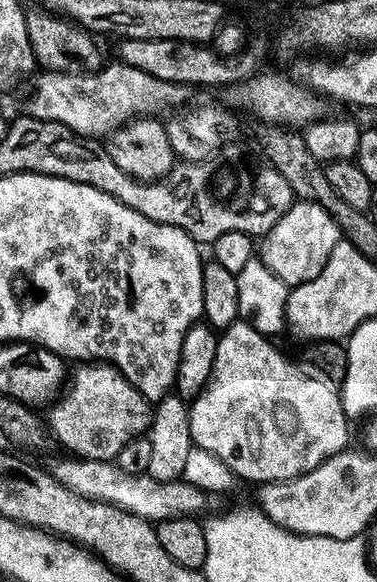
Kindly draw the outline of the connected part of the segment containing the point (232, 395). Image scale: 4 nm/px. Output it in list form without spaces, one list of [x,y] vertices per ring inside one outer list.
[[[240,318],[226,328],[219,336],[217,342],[217,358],[213,358],[213,374],[209,374],[209,382],[201,390],[201,394],[190,401],[189,404],[189,426],[191,427],[191,443],[194,447],[213,454],[218,460],[230,470],[232,477],[243,480],[252,480],[255,486],[273,484],[276,480],[292,480],[303,476],[306,472],[312,472],[317,466],[321,466],[331,456],[344,451],[347,444],[347,424],[349,418],[343,413],[343,401],[340,393],[335,388],[325,386],[325,382],[313,382],[305,374],[301,374],[298,363],[286,360],[273,345],[266,335],[257,331],[246,320]]]

